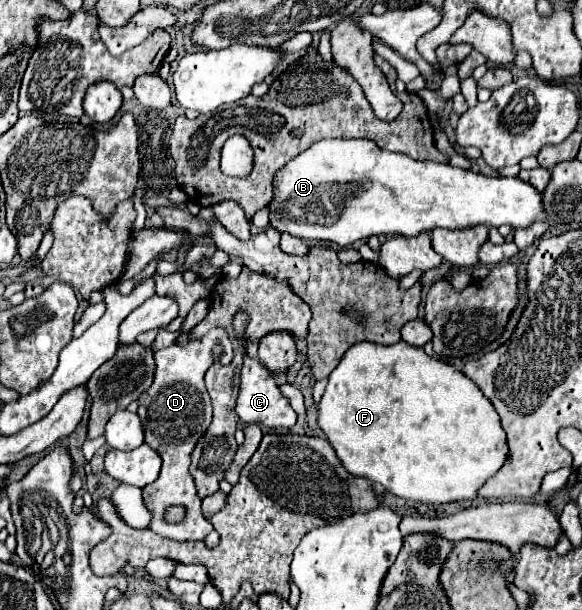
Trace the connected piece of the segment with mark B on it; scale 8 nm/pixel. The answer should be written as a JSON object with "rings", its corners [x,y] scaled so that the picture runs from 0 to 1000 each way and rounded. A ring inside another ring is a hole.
{"rings":[[[552,228],[545,234],[538,234],[527,248],[514,251],[507,261],[500,261],[490,274],[483,274],[469,293],[473,303],[473,323],[462,333],[466,343],[466,369],[483,379],[483,382],[500,382],[507,389],[524,389],[524,392],[555,392],[555,395],[572,395],[582,405],[600,405],[620,392],[631,392],[637,385],[696,385],[696,389],[713,389],[727,379],[744,379],[751,372],[761,375],[802,375],[802,372],[816,372],[816,369],[840,369],[840,372],[861,372],[861,369],[875,369],[878,375],[902,375],[909,369],[916,369],[923,362],[923,356],[936,346],[933,343],[933,320],[923,316],[923,310],[912,300],[895,297],[892,290],[840,290],[830,284],[816,284],[809,277],[792,277],[792,274],[778,274],[778,270],[765,270],[765,267],[747,267],[747,264],[713,264],[692,251],[675,251],[675,248],[662,248],[655,241],[648,241],[641,231],[634,228]]]}

